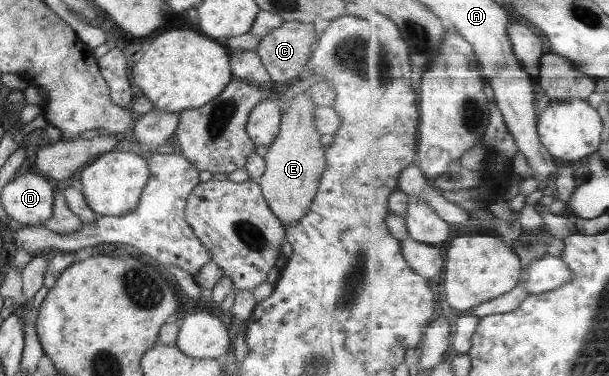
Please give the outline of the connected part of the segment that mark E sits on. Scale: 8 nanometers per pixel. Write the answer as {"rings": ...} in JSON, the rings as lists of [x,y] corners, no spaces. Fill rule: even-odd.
{"rings":[[[310,82],[302,84],[301,94],[291,99],[287,110],[280,120],[277,138],[269,146],[263,157],[266,169],[261,178],[257,179],[262,197],[269,210],[285,226],[299,221],[309,210],[319,190],[320,179],[325,172],[325,148],[320,143],[321,133],[314,124],[314,109],[317,107],[306,88]]]}

